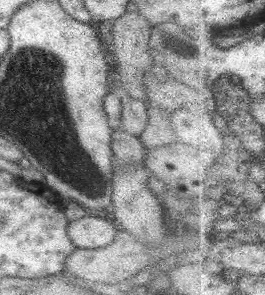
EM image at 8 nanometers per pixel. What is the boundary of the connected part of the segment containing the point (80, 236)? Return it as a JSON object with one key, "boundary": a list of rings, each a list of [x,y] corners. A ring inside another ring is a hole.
{"boundary":[[[85,214],[79,219],[68,222],[66,230],[75,248],[102,248],[108,246],[117,234],[116,224],[104,220],[104,218],[94,218],[94,214]]]}

